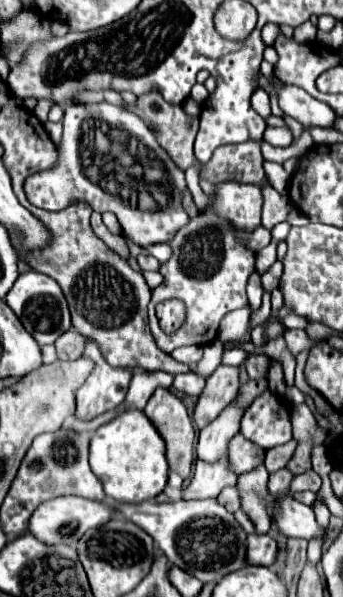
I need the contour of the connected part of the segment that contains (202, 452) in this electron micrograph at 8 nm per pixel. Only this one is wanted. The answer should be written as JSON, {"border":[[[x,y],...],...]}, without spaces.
{"border":[[[232,401],[232,405],[216,421],[212,421],[212,425],[200,431],[200,437],[196,443],[198,459],[216,463],[222,457],[226,457],[228,443],[240,429],[240,419],[242,419],[242,411],[236,407],[236,401]]]}

